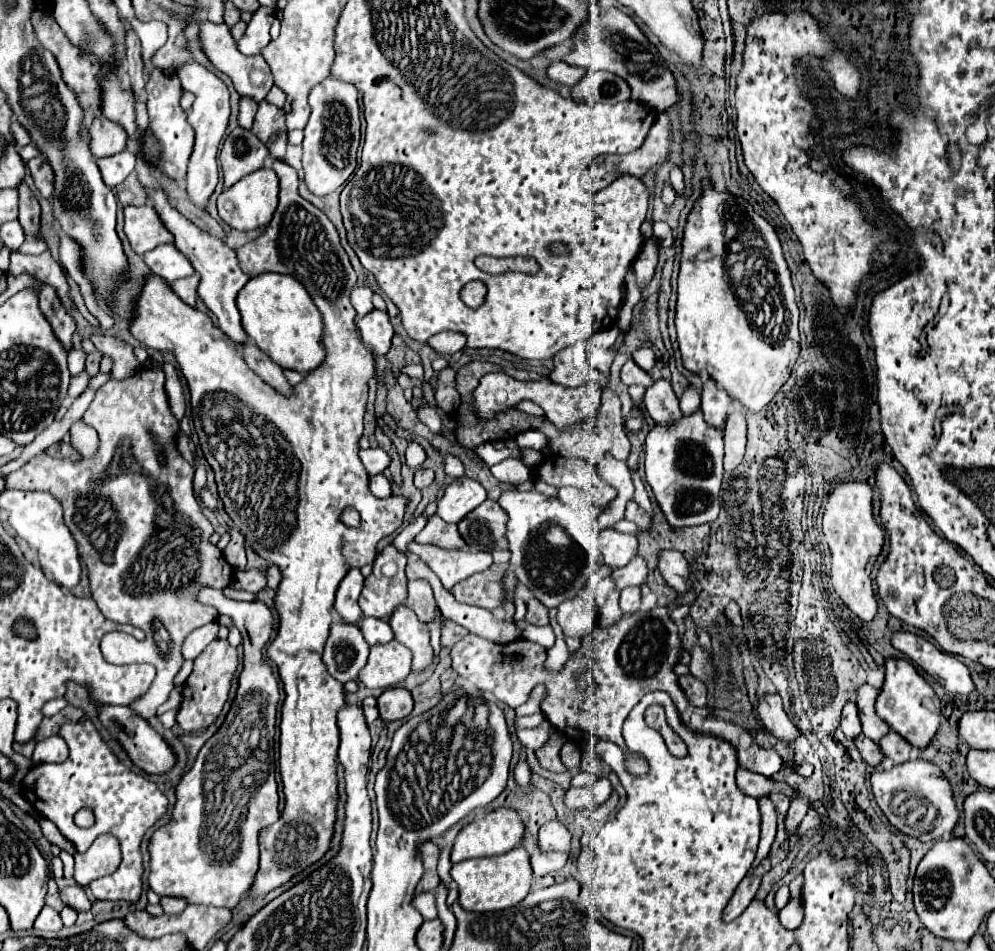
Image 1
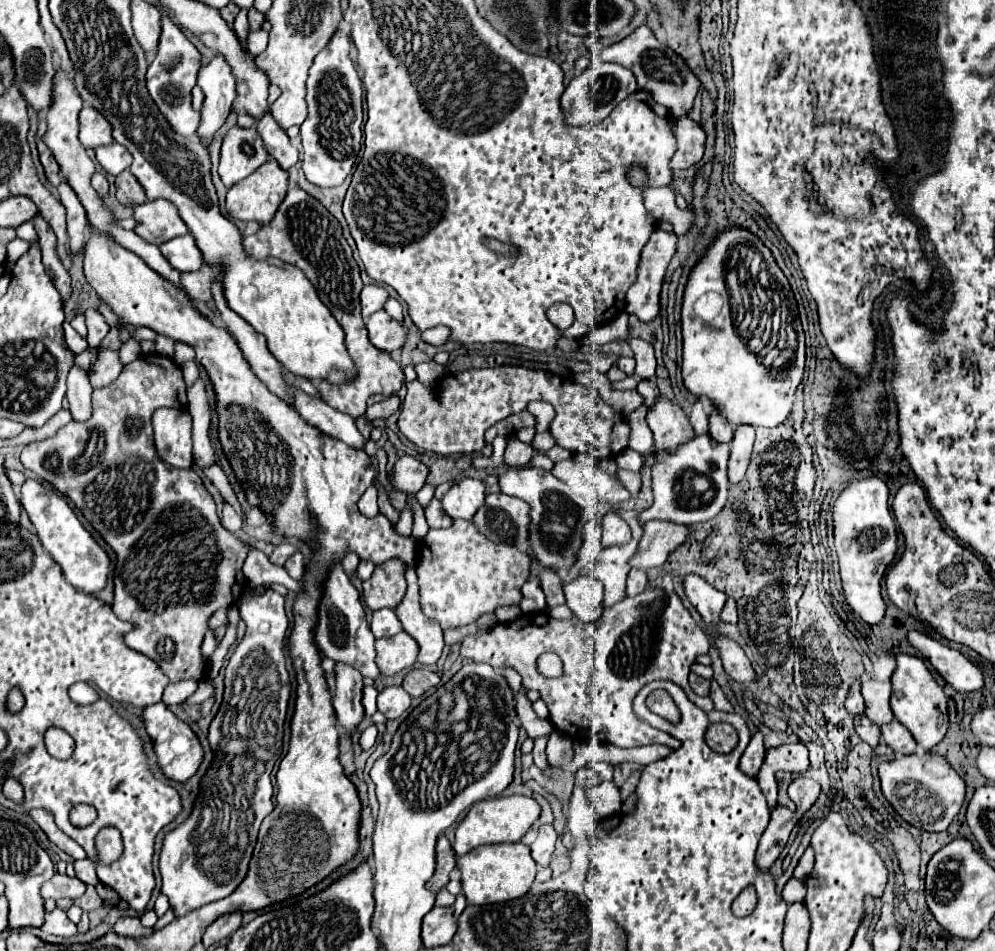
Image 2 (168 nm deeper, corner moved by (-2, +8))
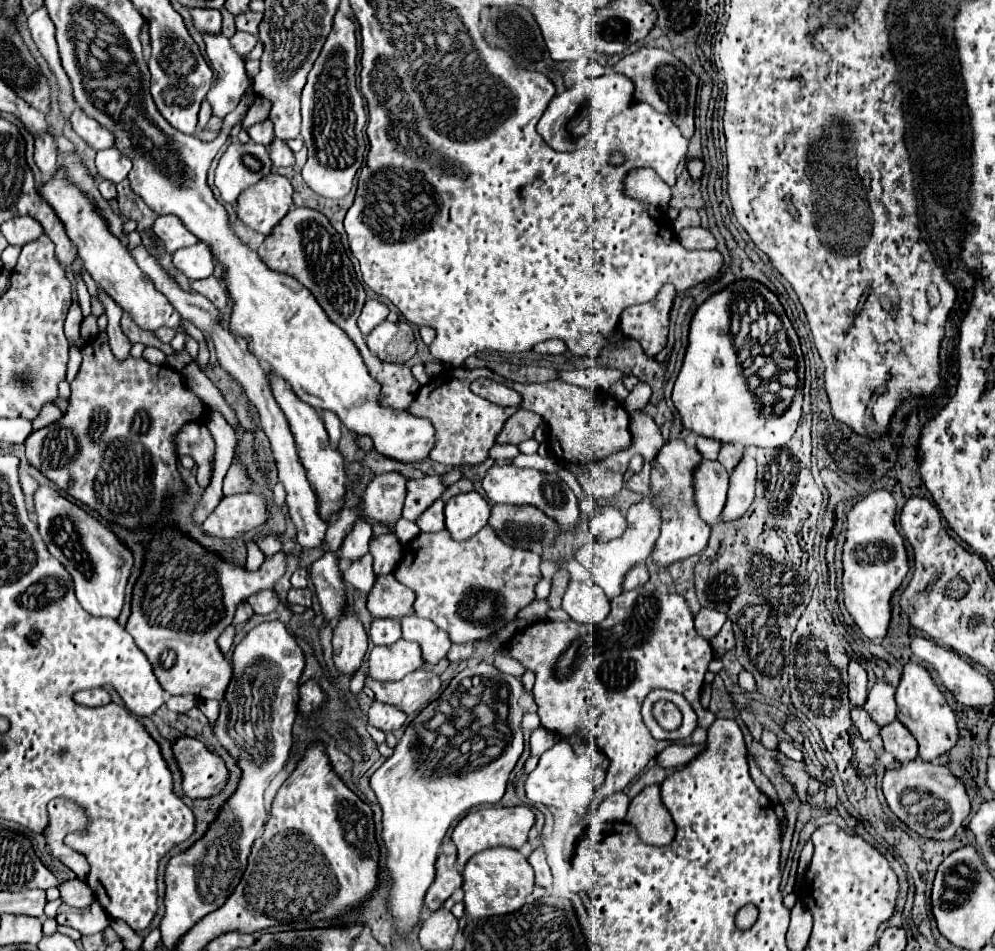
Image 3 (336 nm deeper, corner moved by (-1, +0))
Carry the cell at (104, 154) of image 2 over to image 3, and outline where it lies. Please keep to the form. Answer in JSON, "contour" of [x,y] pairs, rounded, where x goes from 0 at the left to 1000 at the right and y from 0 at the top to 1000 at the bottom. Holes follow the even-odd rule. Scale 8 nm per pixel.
{"contour":[[[111,155],[111,157],[98,159],[96,176],[105,188],[109,188],[113,192],[121,192],[129,186],[129,182],[133,178],[133,169],[131,169],[131,165],[123,163],[117,155]]]}

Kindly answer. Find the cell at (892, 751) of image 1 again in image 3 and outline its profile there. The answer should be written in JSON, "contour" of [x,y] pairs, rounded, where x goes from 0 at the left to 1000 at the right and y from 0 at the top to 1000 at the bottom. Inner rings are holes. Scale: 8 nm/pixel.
{"contour":[[[901,756],[894,762],[884,767],[884,775],[888,777],[888,788],[896,792],[905,802],[913,802],[923,794],[923,781],[915,773],[913,767]]]}

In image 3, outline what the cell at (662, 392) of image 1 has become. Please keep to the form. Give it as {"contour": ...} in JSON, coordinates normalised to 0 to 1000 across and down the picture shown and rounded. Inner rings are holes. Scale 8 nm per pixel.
{"contour":[[[675,462],[669,464],[669,468],[663,472],[661,481],[655,487],[655,502],[653,502],[655,527],[665,539],[665,558],[659,569],[659,579],[655,581],[659,594],[671,596],[677,590],[702,584],[704,579],[710,577],[710,569],[714,565],[714,552],[706,548],[702,542],[697,527],[697,510],[695,510],[695,502],[704,485],[706,478],[697,470],[691,470],[685,462]]]}

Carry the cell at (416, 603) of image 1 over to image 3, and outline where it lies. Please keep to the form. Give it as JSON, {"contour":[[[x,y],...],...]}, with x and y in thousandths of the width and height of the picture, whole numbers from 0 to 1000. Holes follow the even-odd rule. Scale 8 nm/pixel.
{"contour":[[[492,552],[470,569],[456,569],[446,556],[440,560],[422,560],[416,569],[408,571],[408,581],[396,605],[418,624],[416,642],[420,649],[436,653],[452,668],[454,676],[472,676],[496,668],[501,661],[509,659],[511,653],[515,655],[523,640],[537,632],[537,617],[543,611],[543,584],[509,573],[503,565],[498,565]]]}

